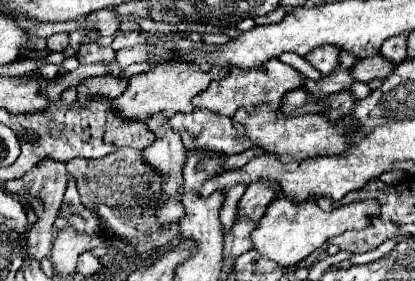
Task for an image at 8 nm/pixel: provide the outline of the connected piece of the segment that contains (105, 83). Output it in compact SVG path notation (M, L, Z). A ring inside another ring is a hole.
M95 76L95 78L85 78L77 86L77 98L87 98L87 96L107 96L107 98L117 98L125 88L127 88L127 78L121 76Z

